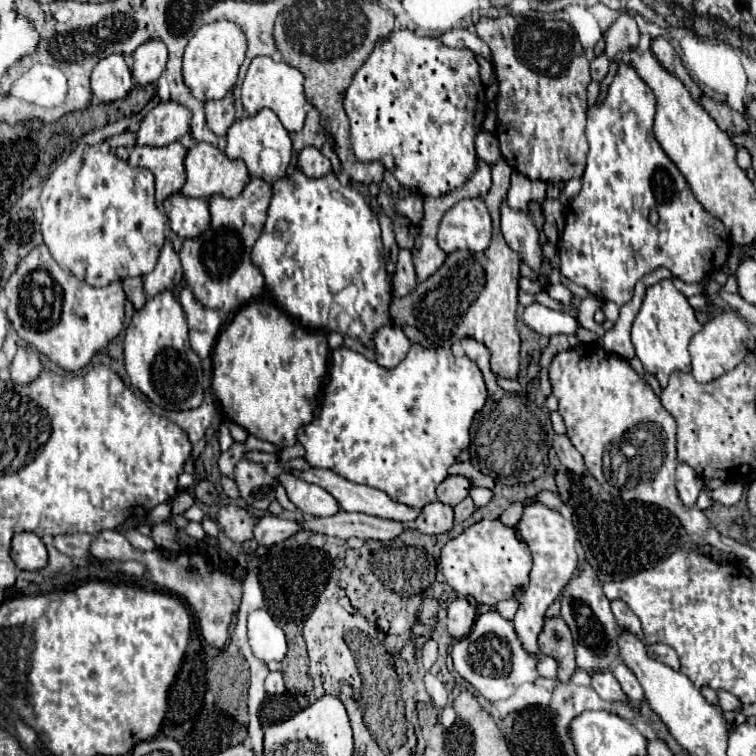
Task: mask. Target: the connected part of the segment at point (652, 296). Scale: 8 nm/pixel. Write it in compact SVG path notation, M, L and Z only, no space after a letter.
M663 280L651 288L647 288L639 314L633 320L631 342L635 346L637 358L649 374L655 374L661 382L661 388L667 386L667 378L673 370L687 372L691 368L691 358L687 352L687 344L691 336L701 328L695 318L693 308L687 298L673 286L671 280Z

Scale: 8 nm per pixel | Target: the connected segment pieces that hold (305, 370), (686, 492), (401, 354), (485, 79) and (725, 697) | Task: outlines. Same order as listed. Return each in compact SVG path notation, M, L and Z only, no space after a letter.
M251 302L243 306L233 322L221 332L213 352L213 392L221 402L225 414L247 430L247 434L275 444L277 448L293 446L297 428L313 420L315 400L327 372L327 334L297 324L285 310L267 304Z
M679 462L677 464L677 490L679 490L681 500L687 506L695 506L701 488L703 488L703 480L697 476L697 472L689 464Z
M385 324L373 334L373 346L377 352L377 364L393 368L407 356L411 342L401 326Z
M477 56L477 64L479 64L480 68L481 82L483 82L485 88L489 88L493 84L493 66L483 56Z
M719 690L717 696L719 696L719 708L721 708L723 712L731 712L731 710L739 710L739 708L741 708L741 702L739 702L735 696L731 696L729 692Z

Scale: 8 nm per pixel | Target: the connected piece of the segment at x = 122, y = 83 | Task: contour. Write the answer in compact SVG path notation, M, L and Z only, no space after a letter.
M111 54L97 62L91 76L91 92L99 102L115 102L125 98L135 80L123 54Z

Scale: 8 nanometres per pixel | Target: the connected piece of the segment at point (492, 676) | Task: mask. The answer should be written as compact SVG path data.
M497 612L481 614L475 620L471 632L453 642L451 658L457 674L465 678L489 702L507 700L517 692L521 684L535 682L539 678L539 658L523 648L523 642L519 640L511 620Z

